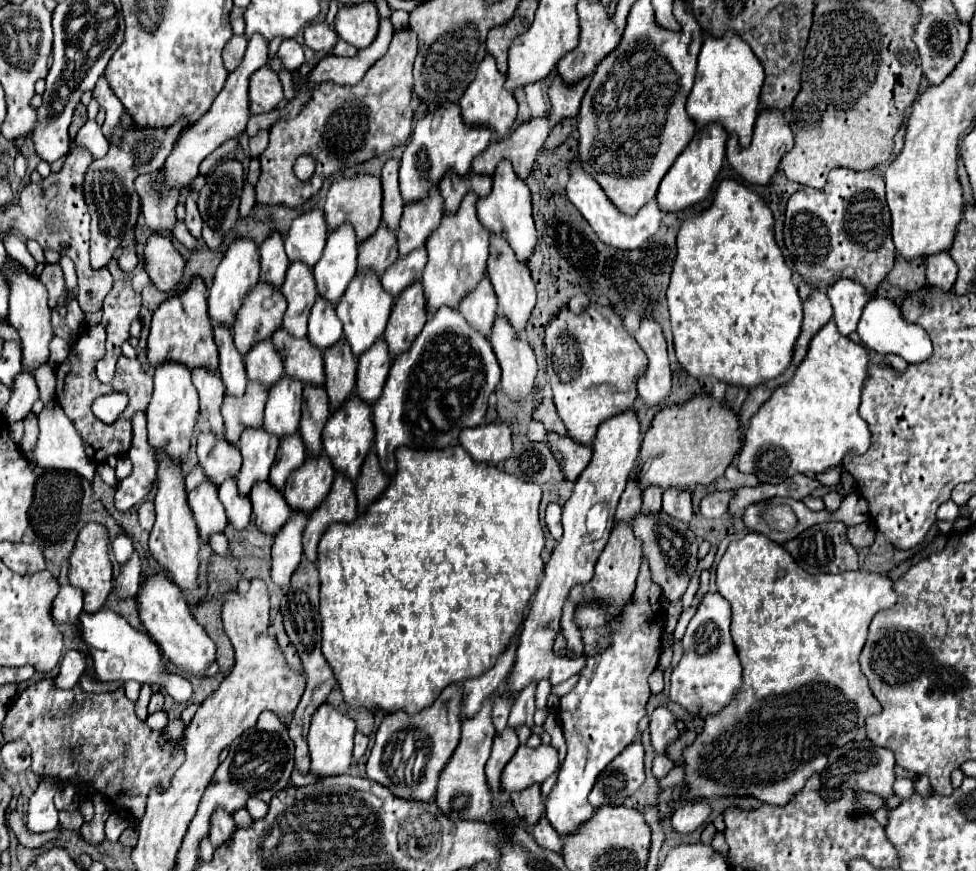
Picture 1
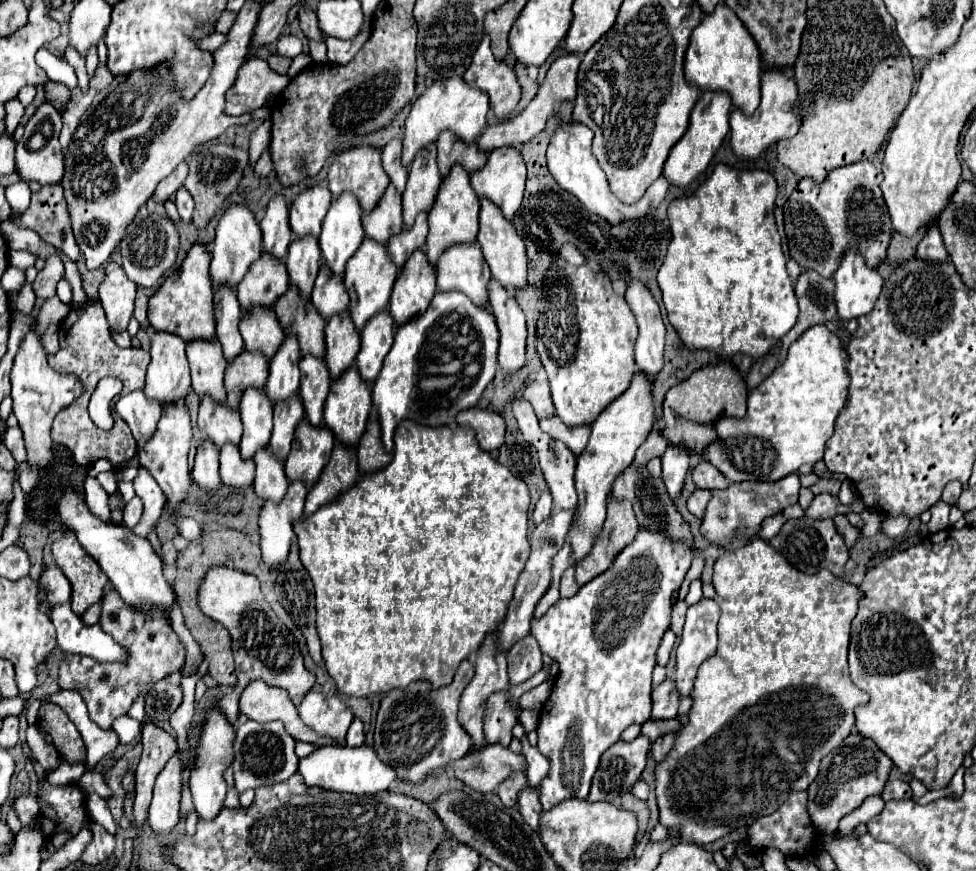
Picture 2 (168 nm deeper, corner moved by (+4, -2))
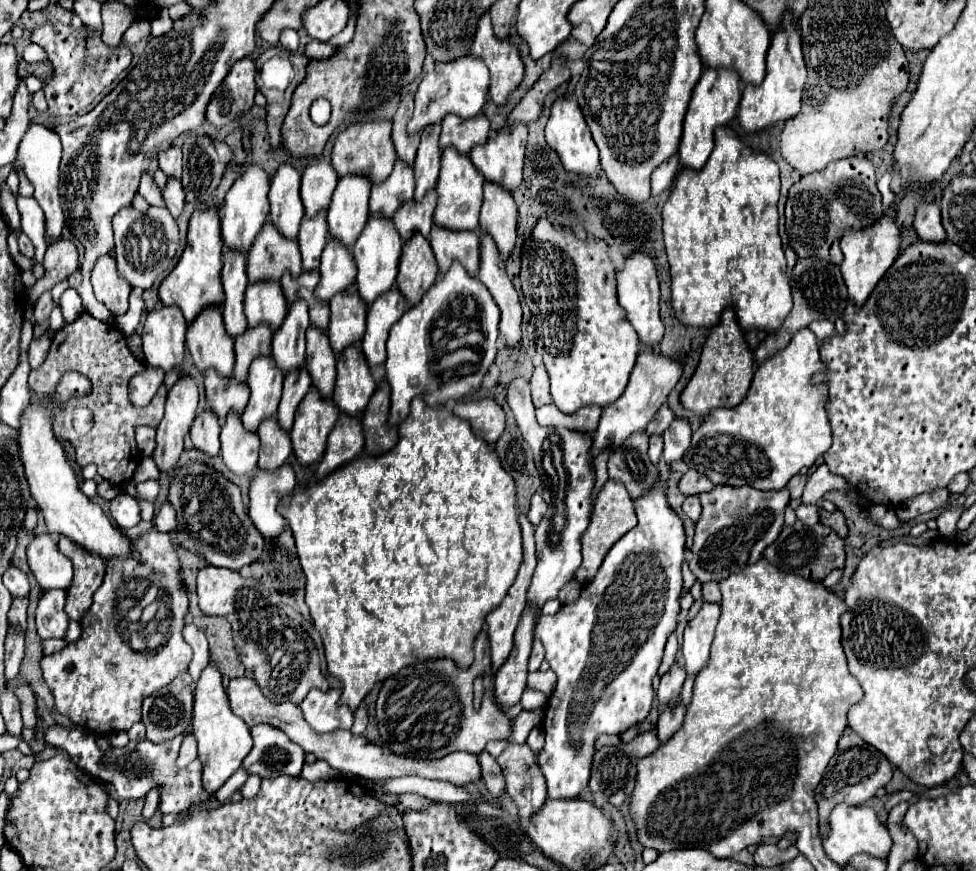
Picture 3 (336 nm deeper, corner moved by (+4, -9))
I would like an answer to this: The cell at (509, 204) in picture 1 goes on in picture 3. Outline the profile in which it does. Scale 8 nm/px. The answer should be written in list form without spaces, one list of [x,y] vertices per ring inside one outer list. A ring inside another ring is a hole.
[[[513,123],[511,127],[501,127],[495,137],[489,137],[483,147],[471,151],[471,161],[485,175],[487,181],[495,181],[509,191],[523,181],[523,161],[525,161],[527,125]]]

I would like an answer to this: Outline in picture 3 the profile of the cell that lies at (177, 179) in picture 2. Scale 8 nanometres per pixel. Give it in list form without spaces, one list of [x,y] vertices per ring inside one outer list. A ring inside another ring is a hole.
[[[171,145],[167,151],[159,153],[159,167],[169,177],[181,177],[181,147]]]

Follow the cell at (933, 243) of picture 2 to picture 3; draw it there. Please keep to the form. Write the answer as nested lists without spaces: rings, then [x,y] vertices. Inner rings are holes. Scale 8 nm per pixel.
[[[921,203],[915,211],[913,223],[921,241],[945,241],[945,229],[941,225],[939,203]]]

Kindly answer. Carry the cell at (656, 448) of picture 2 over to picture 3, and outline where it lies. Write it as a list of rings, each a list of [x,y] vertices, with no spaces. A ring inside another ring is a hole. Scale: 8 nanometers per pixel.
[[[663,403],[663,407],[659,407],[659,411],[655,413],[655,419],[651,419],[651,423],[647,425],[647,435],[653,435],[653,433],[659,433],[663,435],[663,431],[671,425],[671,421],[675,419],[673,411],[667,407],[667,403]]]

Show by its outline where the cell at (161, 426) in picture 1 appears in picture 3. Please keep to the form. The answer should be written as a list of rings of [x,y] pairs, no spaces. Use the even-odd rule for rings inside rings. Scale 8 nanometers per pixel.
[[[157,305],[149,311],[143,323],[143,353],[145,361],[153,367],[161,367],[165,373],[175,365],[181,367],[179,375],[185,375],[183,355],[185,355],[185,331],[187,321],[179,307]]]

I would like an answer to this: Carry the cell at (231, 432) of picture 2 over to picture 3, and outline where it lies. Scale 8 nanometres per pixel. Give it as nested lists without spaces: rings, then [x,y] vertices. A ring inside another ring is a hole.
[[[207,371],[205,375],[205,393],[219,421],[223,421],[229,411],[237,411],[241,415],[249,399],[247,381],[235,383],[235,379],[223,379],[215,375],[215,371]]]

